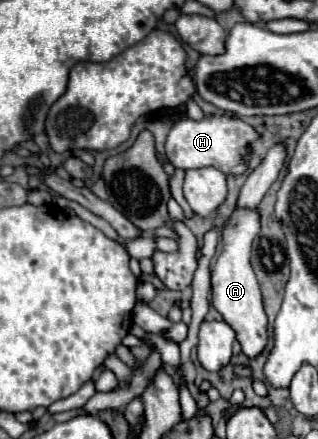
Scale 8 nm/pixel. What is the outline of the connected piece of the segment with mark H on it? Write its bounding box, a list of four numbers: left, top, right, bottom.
[165,114,259,176]

